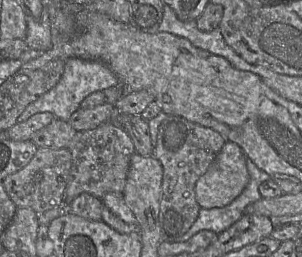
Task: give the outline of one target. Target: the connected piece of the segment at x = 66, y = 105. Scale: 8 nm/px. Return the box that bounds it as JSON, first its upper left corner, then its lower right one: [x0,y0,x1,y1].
[17,57,117,121]

